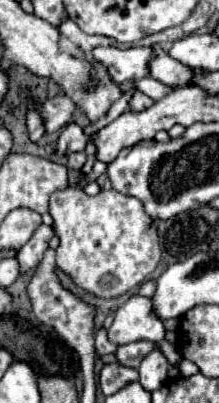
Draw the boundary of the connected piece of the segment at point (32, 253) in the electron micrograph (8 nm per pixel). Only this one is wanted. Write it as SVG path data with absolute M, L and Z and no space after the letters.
M41 225L41 227L37 229L37 233L19 249L17 261L19 261L21 273L33 271L33 269L39 265L39 261L43 259L43 251L45 251L45 247L49 245L49 239L53 237L53 233L55 233L55 231L53 231L51 227Z

